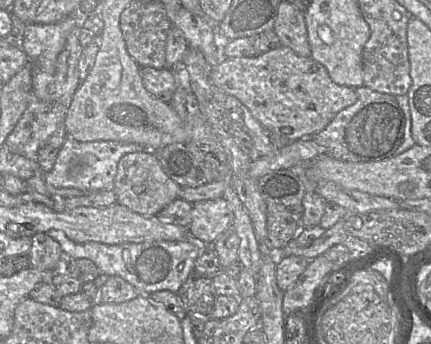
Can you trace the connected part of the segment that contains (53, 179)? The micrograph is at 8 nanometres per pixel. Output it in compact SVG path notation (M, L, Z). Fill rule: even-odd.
M66 137L59 149L53 169L48 173L39 172L44 178L47 187L75 188L83 192L98 192L110 189L120 159L129 153L152 151L135 143L116 141L80 142L71 137Z

